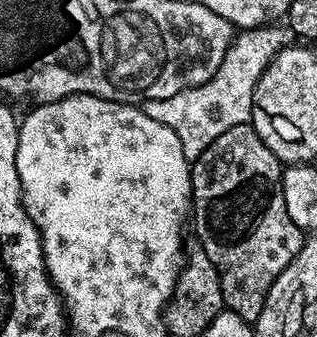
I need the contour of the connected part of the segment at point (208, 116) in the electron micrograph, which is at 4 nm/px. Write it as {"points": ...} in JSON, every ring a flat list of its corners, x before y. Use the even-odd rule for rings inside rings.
{"points":[[269,23,261,25,259,29,237,32,226,51,226,59,222,59,222,67,218,67,211,79,193,89,184,89,178,95,170,95,170,99,143,102,144,113,150,115,150,119,158,119,158,123,166,123,166,127,170,127,170,131,182,139,182,147,189,159,200,157,202,151,206,151,214,139,218,139,218,135,230,131,230,127,251,122,252,96,256,84,268,64,293,41,294,34,284,23]]}

